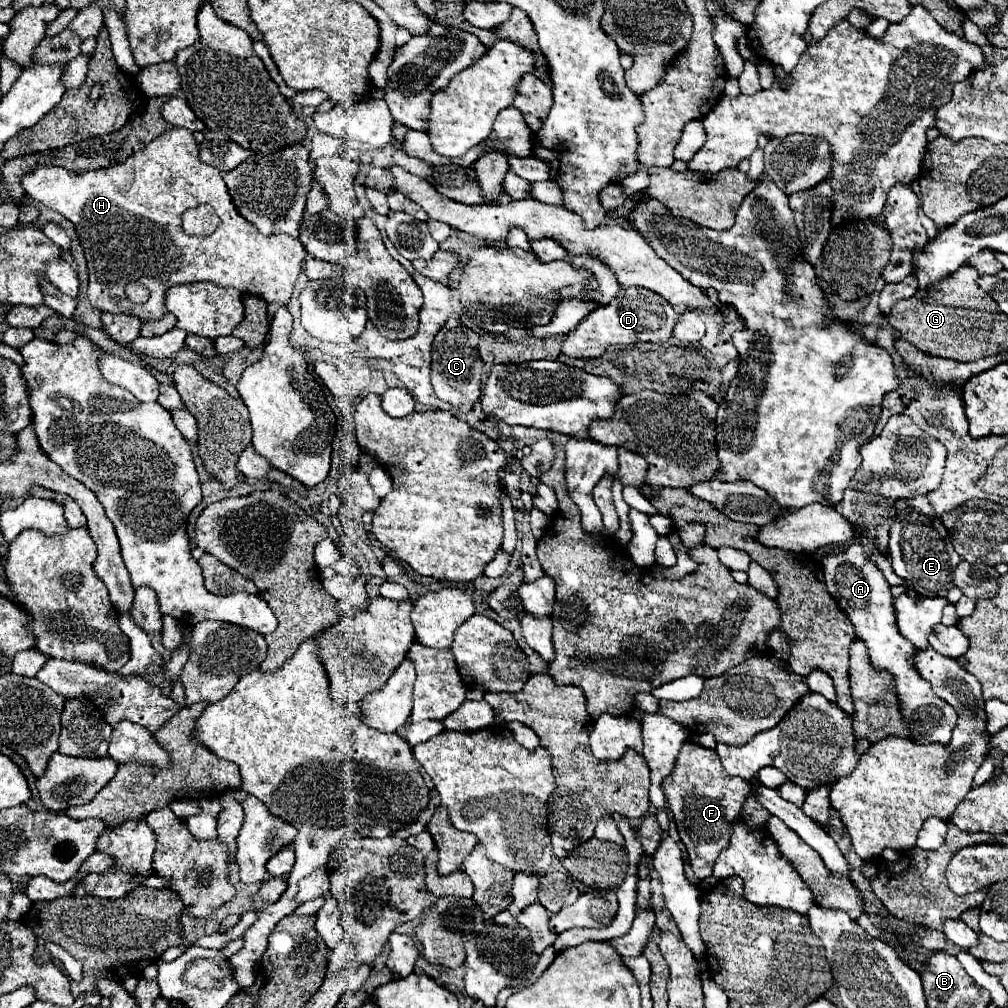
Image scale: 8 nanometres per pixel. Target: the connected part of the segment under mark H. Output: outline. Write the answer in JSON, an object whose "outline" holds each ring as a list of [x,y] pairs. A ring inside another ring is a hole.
{"outline":[[[172,128],[164,132],[160,138],[152,140],[144,150],[132,154],[128,160],[110,168],[92,170],[86,174],[72,174],[60,168],[40,168],[32,174],[26,174],[22,178],[22,186],[34,200],[60,212],[76,226],[90,272],[88,300],[94,308],[102,312],[132,314],[144,322],[156,320],[166,314],[164,290],[168,290],[168,286],[184,282],[212,282],[216,286],[232,286],[242,294],[252,294],[264,298],[266,302],[284,304],[292,296],[292,288],[298,280],[302,260],[306,256],[306,250],[300,240],[288,234],[276,234],[272,238],[262,236],[252,224],[244,222],[244,218],[236,214],[220,170],[216,166],[204,164],[198,158],[198,144],[192,132],[186,128]],[[198,202],[210,202],[216,214],[220,216],[220,226],[216,228],[216,232],[204,238],[188,236],[182,230],[180,220],[184,210],[196,206]],[[130,280],[142,282],[150,290],[148,302],[134,304],[126,298],[124,286]]]}

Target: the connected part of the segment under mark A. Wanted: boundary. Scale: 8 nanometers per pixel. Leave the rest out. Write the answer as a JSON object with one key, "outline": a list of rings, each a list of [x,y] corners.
{"outline":[[[858,544],[850,546],[844,554],[832,554],[822,558],[822,568],[824,568],[826,590],[852,622],[856,638],[866,644],[870,664],[874,666],[874,670],[892,674],[898,706],[910,730],[910,738],[920,744],[946,746],[950,742],[952,730],[956,728],[958,712],[948,702],[932,694],[932,688],[928,686],[928,682],[924,682],[920,674],[916,674],[916,668],[912,666],[914,646],[902,634],[898,634],[898,626],[894,618],[894,598],[890,594],[890,586],[882,576],[882,572],[874,566],[870,558],[864,556],[862,546]]]}

